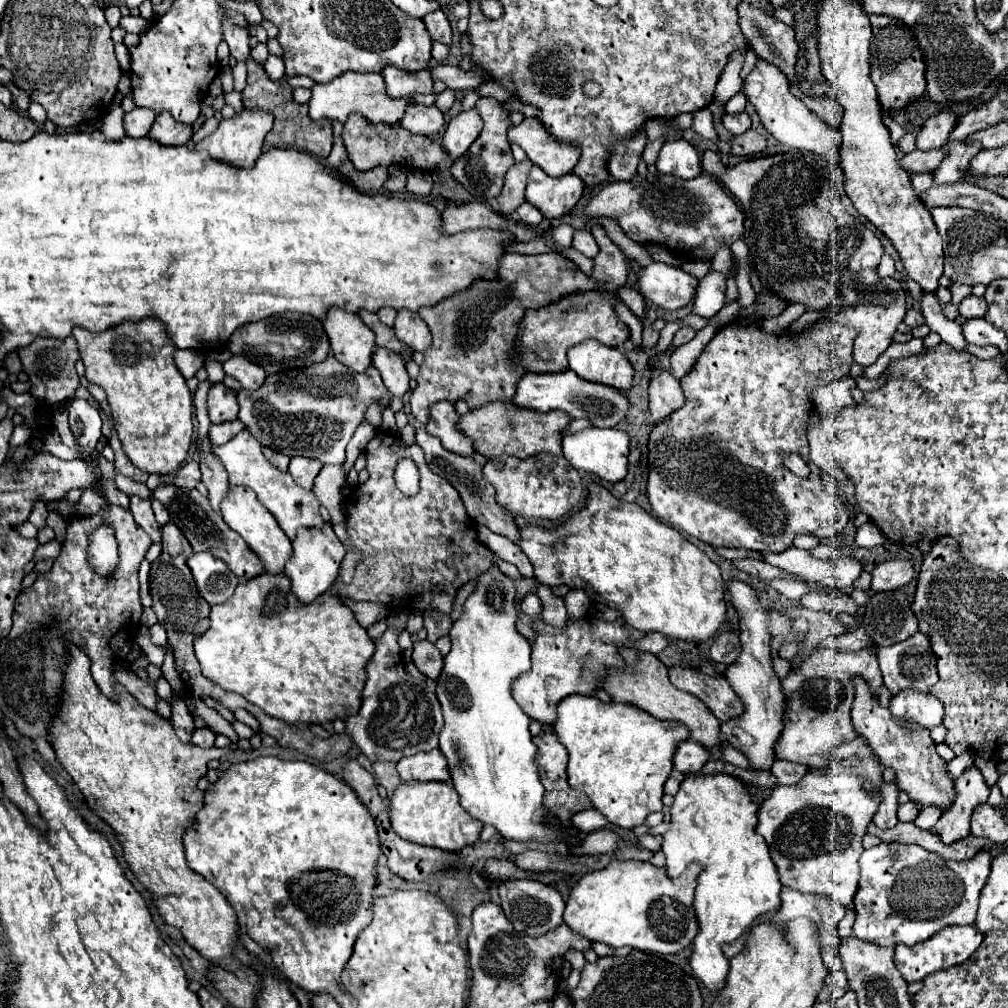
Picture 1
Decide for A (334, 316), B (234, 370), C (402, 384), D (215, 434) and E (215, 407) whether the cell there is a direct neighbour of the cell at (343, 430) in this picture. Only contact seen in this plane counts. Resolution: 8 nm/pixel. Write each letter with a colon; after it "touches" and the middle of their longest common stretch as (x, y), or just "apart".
A: touches (347, 366)
B: touches (257, 388)
C: touches (381, 379)
D: touches (242, 422)
E: touches (238, 404)

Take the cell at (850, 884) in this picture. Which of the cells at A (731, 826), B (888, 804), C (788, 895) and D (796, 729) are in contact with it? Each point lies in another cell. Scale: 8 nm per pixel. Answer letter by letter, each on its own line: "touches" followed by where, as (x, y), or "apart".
A: touches (768, 847)
B: touches (878, 803)
C: touches (801, 892)
D: touches (831, 754)

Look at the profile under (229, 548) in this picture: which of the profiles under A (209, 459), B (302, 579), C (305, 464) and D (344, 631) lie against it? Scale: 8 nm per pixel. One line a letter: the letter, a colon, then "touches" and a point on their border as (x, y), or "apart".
A: touches (211, 505)
B: apart
C: apart
D: touches (252, 577)

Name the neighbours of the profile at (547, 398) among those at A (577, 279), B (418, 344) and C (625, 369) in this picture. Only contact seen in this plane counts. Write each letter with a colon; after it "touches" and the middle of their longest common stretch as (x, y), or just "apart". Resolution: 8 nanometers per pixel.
A: touches (514, 384)
B: apart
C: touches (595, 382)

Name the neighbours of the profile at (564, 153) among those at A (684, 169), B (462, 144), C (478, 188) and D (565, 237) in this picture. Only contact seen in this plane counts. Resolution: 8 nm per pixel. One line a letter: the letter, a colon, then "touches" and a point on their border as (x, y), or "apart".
A: apart
B: apart
C: touches (507, 135)
D: apart

